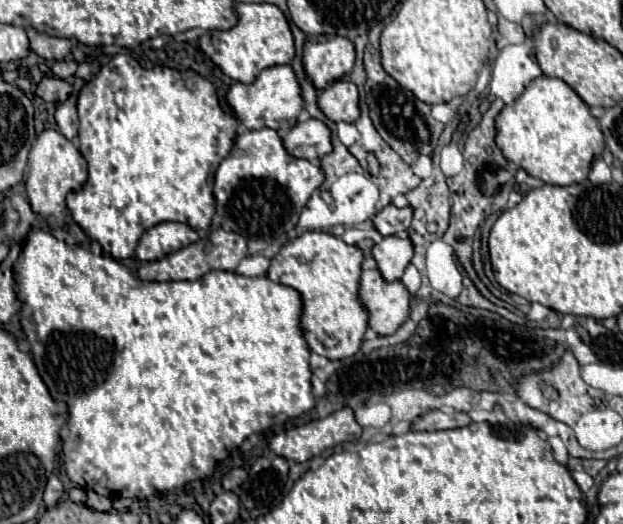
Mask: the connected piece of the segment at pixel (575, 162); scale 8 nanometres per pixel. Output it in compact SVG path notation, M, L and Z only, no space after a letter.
M545 75L533 79L511 105L499 111L495 129L499 129L495 143L507 161L543 183L559 187L583 183L591 169L591 161L599 157L605 147L599 121L589 113L589 107L565 81Z

